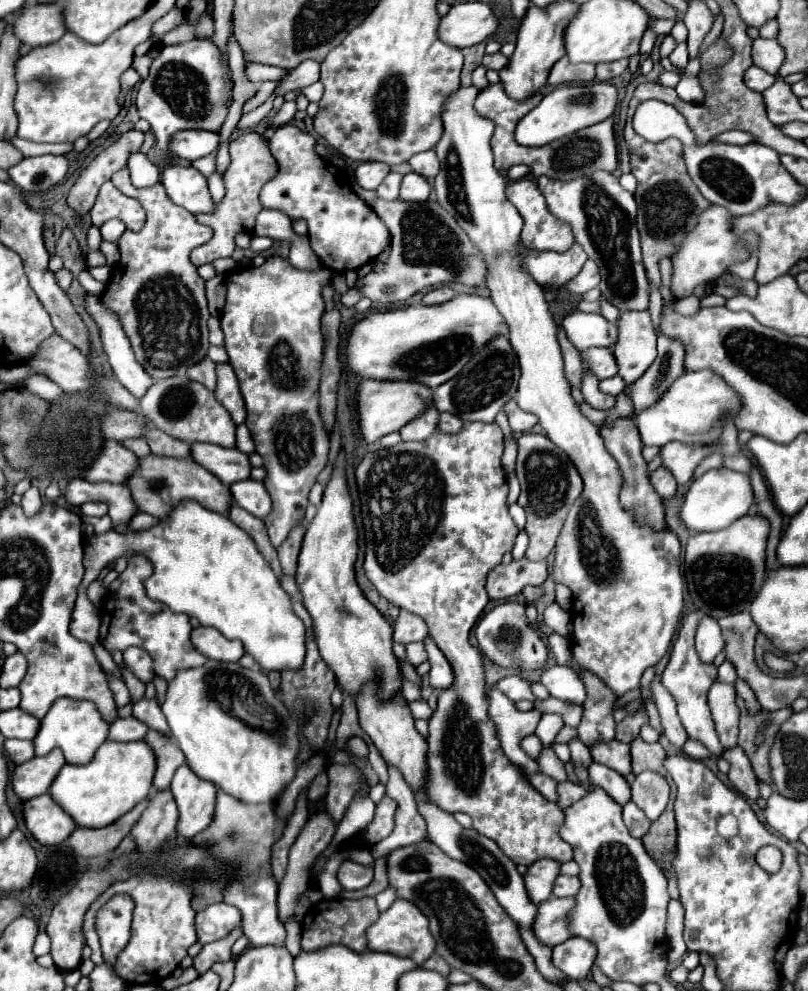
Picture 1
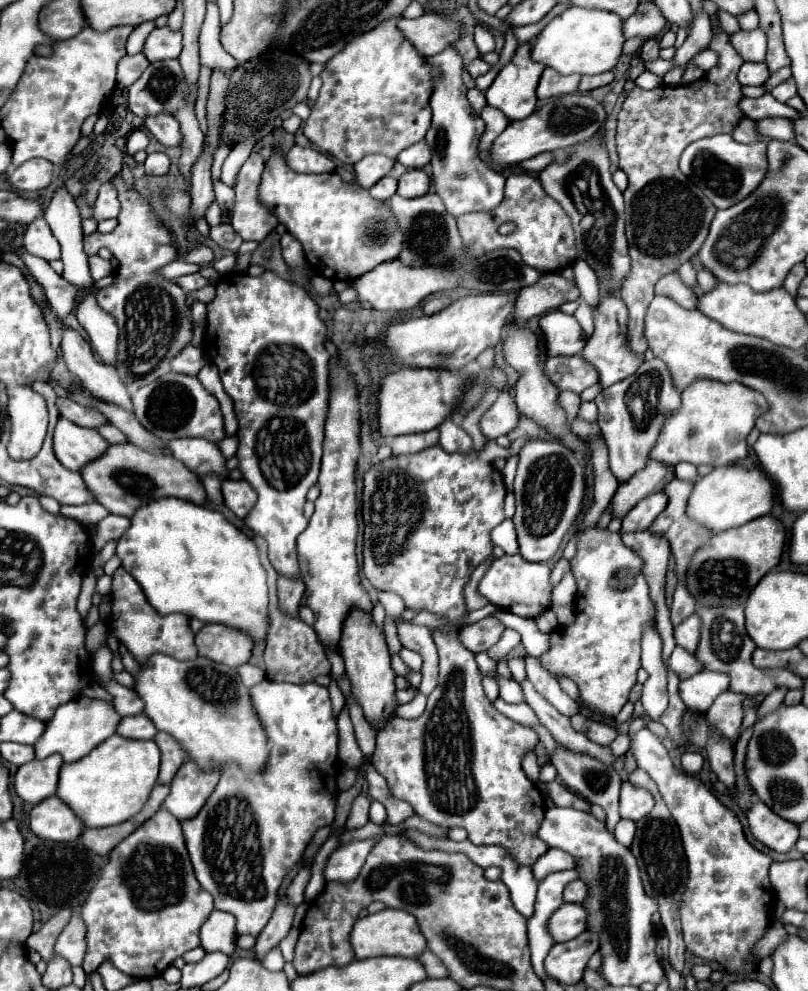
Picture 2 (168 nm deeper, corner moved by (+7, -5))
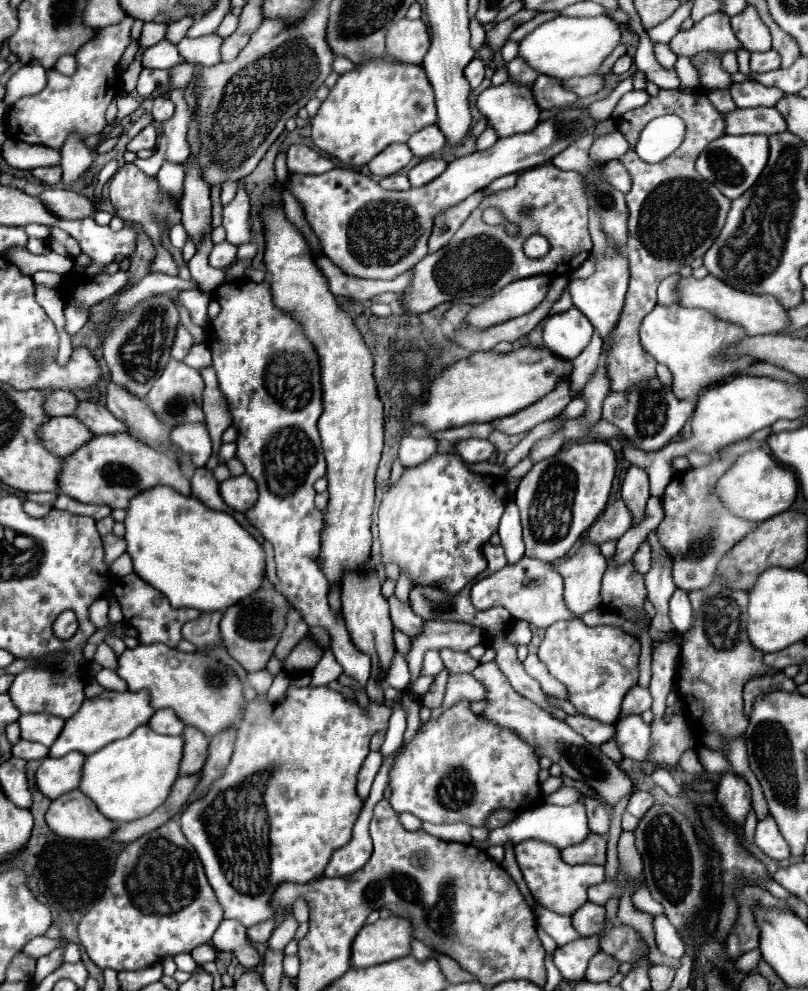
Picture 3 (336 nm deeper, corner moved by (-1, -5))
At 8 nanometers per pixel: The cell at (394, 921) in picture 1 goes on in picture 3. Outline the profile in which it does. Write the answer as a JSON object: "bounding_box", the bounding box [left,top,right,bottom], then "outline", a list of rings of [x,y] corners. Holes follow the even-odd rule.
{"bounding_box":[352,917,412,967],"outline":[[[402,917],[378,919],[374,925],[364,925],[352,943],[352,967],[388,963],[410,955],[412,923]]]}

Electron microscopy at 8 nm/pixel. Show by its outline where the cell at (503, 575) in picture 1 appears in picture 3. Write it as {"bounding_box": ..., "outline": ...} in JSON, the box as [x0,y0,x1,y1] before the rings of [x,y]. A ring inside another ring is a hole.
{"bounding_box":[472,557,574,627],"outline":[[[522,557],[516,565],[506,565],[502,571],[480,579],[472,587],[472,605],[476,609],[490,609],[494,605],[502,605],[510,611],[514,619],[524,619],[536,627],[550,627],[560,619],[574,619],[574,613],[568,611],[562,593],[564,581],[550,563]]]}

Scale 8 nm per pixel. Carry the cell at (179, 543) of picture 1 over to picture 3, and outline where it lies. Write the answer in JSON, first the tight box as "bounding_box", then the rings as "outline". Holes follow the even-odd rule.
{"bounding_box":[124,487,266,611],"outline":[[[152,487],[142,491],[128,503],[124,527],[124,539],[128,543],[128,555],[134,563],[134,573],[164,593],[172,607],[226,611],[232,603],[238,603],[262,585],[266,571],[266,555],[262,545],[246,529],[242,529],[232,515],[204,507],[196,497],[180,495],[172,487]]]}

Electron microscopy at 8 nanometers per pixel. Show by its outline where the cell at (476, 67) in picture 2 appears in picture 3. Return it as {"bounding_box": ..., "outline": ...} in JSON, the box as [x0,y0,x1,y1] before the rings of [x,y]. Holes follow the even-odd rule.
{"bounding_box":[464,59,484,89],"outline":[[[472,59],[472,61],[466,65],[464,75],[466,75],[468,83],[470,83],[470,89],[476,89],[476,87],[482,83],[482,79],[484,79],[484,63],[482,63],[480,59]]]}

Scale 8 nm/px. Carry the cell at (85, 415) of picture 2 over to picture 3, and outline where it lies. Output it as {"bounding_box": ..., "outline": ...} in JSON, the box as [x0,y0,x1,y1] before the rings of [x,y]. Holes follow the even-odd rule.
{"bounding_box":[44,391,78,417],"outline":[[[52,391],[52,393],[46,395],[44,411],[50,417],[72,415],[76,405],[78,405],[78,399],[76,399],[76,395],[72,391]]]}

